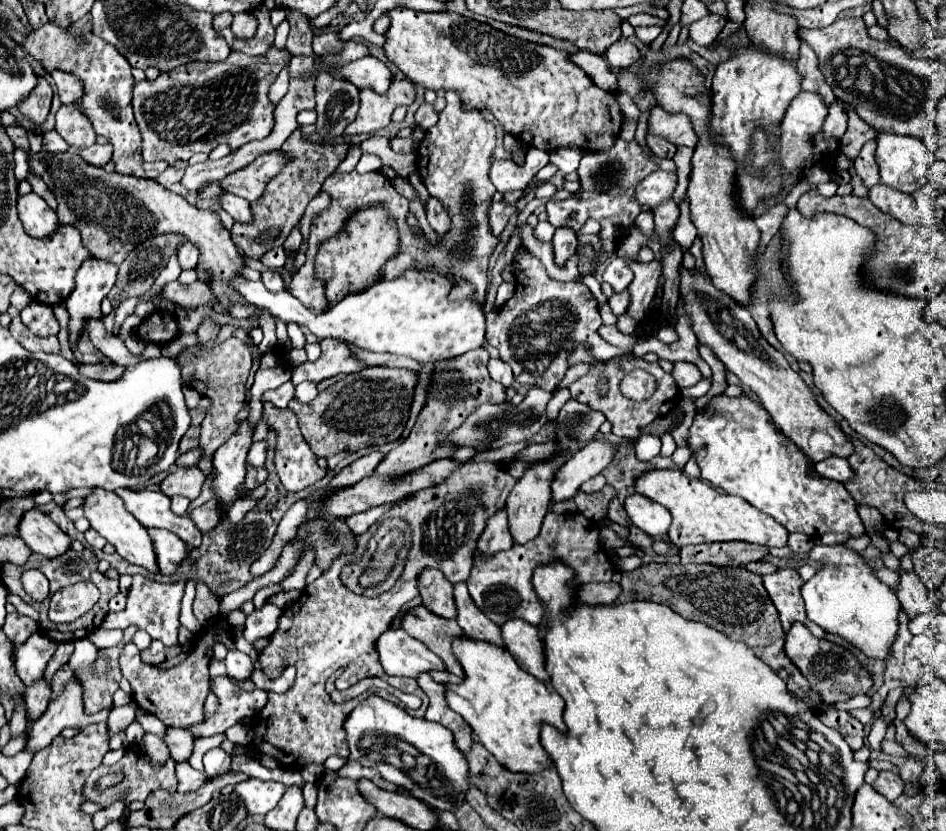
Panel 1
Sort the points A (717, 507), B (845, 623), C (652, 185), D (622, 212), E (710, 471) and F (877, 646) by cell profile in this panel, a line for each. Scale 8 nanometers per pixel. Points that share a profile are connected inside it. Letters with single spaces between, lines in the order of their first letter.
A
B F
C
D
E

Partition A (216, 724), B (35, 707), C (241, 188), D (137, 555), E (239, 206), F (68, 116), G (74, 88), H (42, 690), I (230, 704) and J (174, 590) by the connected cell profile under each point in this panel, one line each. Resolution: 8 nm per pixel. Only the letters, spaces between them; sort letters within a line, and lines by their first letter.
A I
B H
C
D
E
F
G
J

